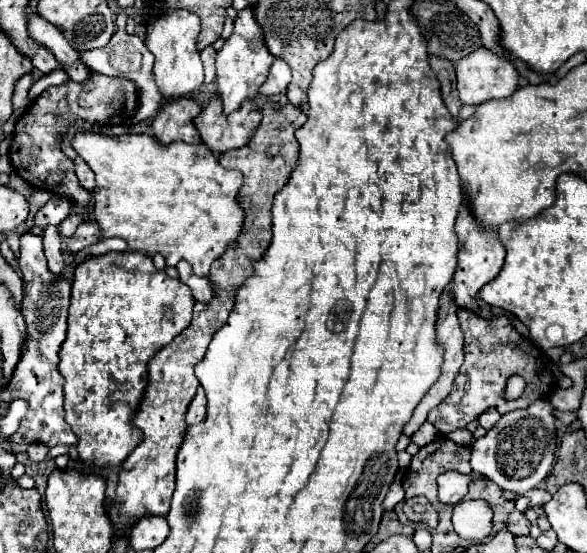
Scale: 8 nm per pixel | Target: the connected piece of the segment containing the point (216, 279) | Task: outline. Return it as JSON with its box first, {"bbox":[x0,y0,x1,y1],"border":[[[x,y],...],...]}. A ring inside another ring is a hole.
{"bbox":[109,102,305,534],"border":[[[267,102],[263,106],[261,124],[255,130],[251,142],[243,148],[237,148],[233,152],[221,154],[219,162],[225,168],[241,170],[243,174],[243,186],[239,190],[239,204],[245,210],[245,226],[241,236],[237,238],[237,244],[231,246],[223,258],[219,258],[211,268],[211,286],[213,286],[213,300],[209,304],[195,304],[193,308],[193,320],[183,330],[183,334],[175,336],[175,340],[167,346],[163,346],[155,358],[149,362],[149,380],[147,380],[147,392],[143,394],[143,400],[139,408],[135,410],[131,424],[141,430],[141,442],[135,446],[135,450],[127,456],[119,470],[119,484],[117,484],[117,498],[109,508],[109,518],[119,534],[125,534],[137,520],[143,516],[165,516],[173,490],[175,490],[175,456],[177,448],[183,440],[185,430],[185,412],[189,402],[195,396],[197,390],[197,378],[193,374],[193,366],[205,356],[207,346],[231,314],[231,308],[235,306],[235,294],[245,284],[249,276],[253,276],[253,264],[263,258],[271,244],[271,204],[275,200],[275,194],[285,186],[299,148],[293,138],[293,130],[305,124],[305,114],[301,108],[295,108],[291,104],[279,106],[277,102]],[[273,140],[281,142],[275,144],[277,152],[271,152]]]}

